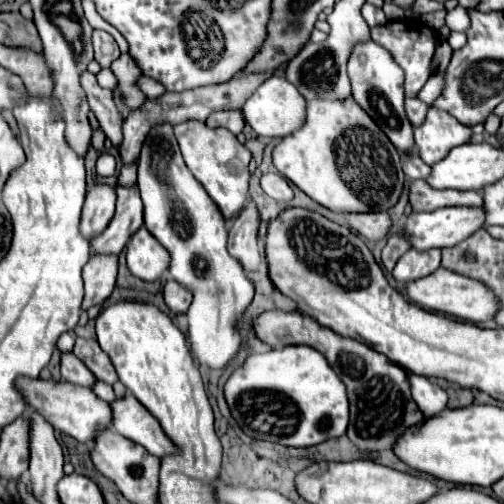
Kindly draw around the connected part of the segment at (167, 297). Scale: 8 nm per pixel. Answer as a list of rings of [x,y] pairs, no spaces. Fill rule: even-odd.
[[[168,279],[164,289],[164,301],[170,307],[172,313],[186,313],[190,303],[192,303],[192,293],[184,285],[178,285],[174,279]]]

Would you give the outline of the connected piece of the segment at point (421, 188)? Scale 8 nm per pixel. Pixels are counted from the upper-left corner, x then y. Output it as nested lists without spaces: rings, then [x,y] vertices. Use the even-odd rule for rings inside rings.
[[[424,179],[410,183],[410,205],[412,211],[434,211],[438,207],[450,205],[482,205],[484,199],[478,191],[454,191],[454,189],[434,189]]]

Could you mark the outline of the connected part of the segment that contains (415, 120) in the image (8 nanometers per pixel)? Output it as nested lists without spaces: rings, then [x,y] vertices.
[[[416,97],[414,99],[406,99],[406,113],[408,113],[408,119],[410,119],[410,123],[414,127],[422,125],[422,121],[426,119],[428,109],[430,109],[430,105],[426,105],[424,101],[420,101]]]

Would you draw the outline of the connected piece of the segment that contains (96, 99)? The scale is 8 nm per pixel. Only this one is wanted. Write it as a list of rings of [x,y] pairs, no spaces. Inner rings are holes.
[[[88,71],[82,75],[82,87],[88,95],[90,109],[96,113],[96,117],[100,121],[102,131],[112,141],[112,145],[118,149],[118,145],[122,143],[122,117],[116,109],[112,89],[102,89],[96,81],[96,75],[92,75]]]

